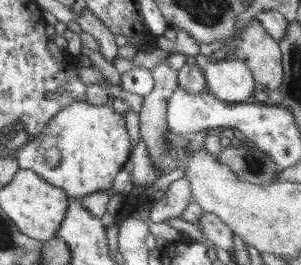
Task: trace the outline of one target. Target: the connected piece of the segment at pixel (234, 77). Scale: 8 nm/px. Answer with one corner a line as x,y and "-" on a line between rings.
219,56
209,59
203,75
210,94
225,103
244,103
254,91
252,71
244,62
230,57

